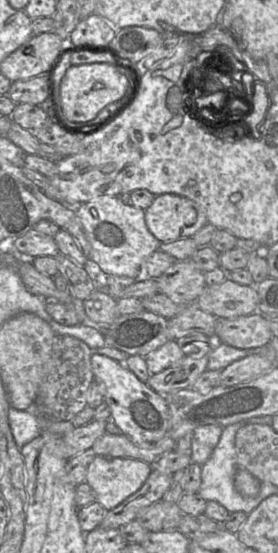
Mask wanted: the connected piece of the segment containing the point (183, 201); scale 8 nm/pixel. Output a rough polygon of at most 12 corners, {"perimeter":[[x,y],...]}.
{"perimeter":[[155,196],[145,222],[161,243],[192,237],[208,223],[200,205]]}

